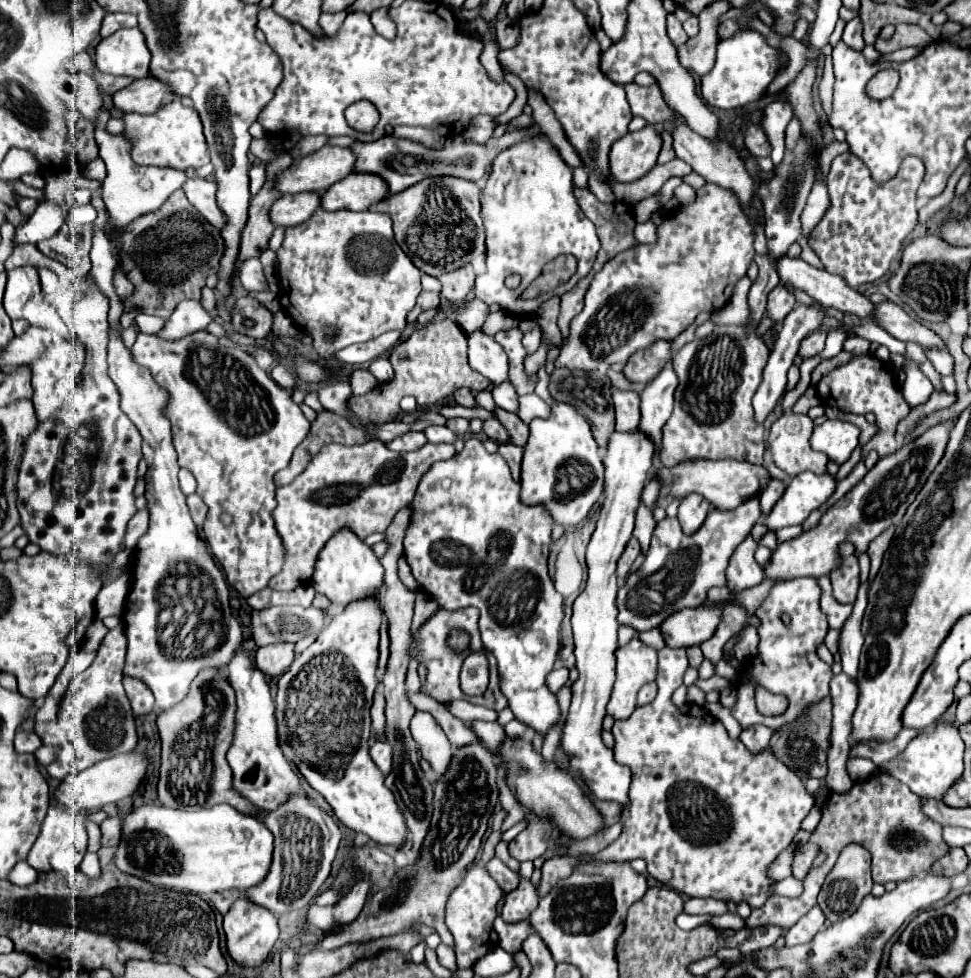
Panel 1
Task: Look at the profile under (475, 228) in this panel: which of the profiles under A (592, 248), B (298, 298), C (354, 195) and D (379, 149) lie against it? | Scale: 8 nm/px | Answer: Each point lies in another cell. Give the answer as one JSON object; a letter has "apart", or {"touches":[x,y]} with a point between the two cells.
{"A":{"touches":[481,216]},"B":{"touches":[395,239]},"C":{"touches":[377,201]},"D":{"touches":[436,177]}}

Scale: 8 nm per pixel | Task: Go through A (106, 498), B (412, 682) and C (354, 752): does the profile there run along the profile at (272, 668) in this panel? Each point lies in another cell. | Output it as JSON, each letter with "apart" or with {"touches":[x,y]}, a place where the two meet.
{"A":"apart","B":"apart","C":{"touches":[286,668]}}

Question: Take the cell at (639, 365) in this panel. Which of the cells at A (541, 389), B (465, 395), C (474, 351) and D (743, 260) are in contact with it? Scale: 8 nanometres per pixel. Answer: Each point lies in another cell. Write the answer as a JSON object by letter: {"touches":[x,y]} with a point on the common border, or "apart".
{"A":"apart","B":"apart","C":"apart","D":{"touches":[646,348]}}

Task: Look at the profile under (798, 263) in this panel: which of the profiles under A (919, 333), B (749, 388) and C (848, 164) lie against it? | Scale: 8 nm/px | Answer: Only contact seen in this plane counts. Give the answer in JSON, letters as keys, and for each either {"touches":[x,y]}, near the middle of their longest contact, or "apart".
{"A":{"touches":[874,313]},"B":{"touches":[777,271]},"C":{"touches":[841,278]}}

